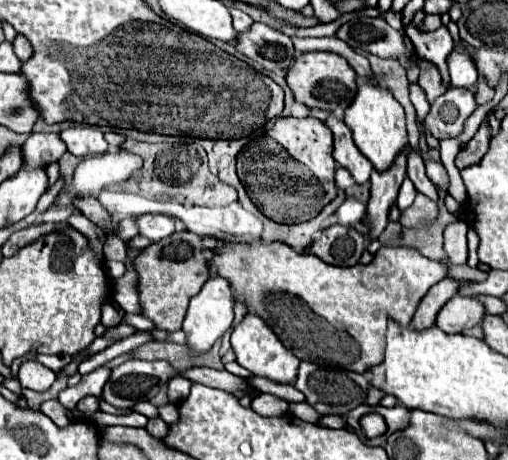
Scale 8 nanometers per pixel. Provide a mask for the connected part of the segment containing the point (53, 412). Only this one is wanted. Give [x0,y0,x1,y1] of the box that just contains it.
[40,400,72,428]

